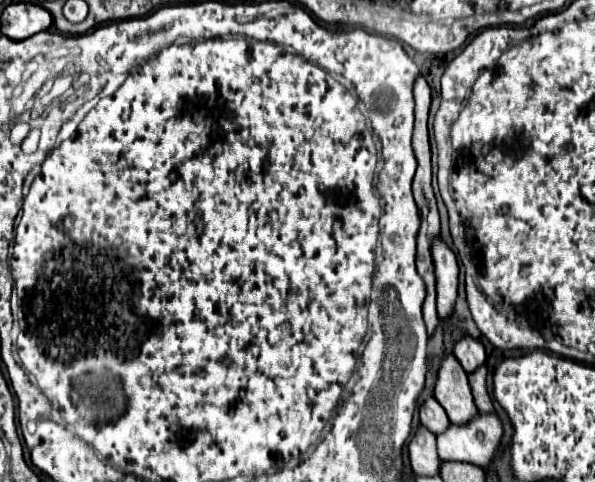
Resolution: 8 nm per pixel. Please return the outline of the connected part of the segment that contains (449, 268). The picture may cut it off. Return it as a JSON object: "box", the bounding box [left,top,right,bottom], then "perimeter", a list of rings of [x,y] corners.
{"box":[430,237,458,319],"perimeter":[[[442,237],[434,239],[434,247],[430,247],[434,259],[434,275],[436,275],[436,293],[438,293],[438,315],[446,319],[452,313],[458,289],[458,263],[452,249],[444,243]]]}

